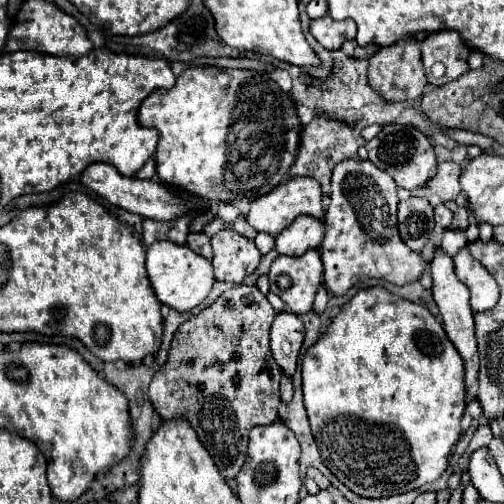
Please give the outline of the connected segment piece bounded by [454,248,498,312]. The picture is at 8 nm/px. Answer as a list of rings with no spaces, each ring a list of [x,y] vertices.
[[[462,248],[454,256],[456,276],[460,276],[460,282],[470,290],[470,306],[474,312],[484,312],[498,302],[498,286],[492,274],[480,266],[478,260],[470,256],[466,248]]]

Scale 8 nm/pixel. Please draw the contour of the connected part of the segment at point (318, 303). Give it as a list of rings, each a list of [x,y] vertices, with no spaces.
[[[322,282],[322,284],[320,284],[320,290],[316,292],[316,300],[314,300],[314,312],[316,312],[316,314],[322,314],[322,312],[324,312],[326,302],[328,302],[328,296],[330,296],[330,292],[326,290],[326,286],[324,286],[324,282]]]

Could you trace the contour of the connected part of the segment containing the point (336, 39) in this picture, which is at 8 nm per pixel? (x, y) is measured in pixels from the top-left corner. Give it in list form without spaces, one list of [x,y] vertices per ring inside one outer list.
[[[324,16],[310,22],[310,32],[324,48],[340,50],[342,42],[352,40],[356,36],[356,24],[352,20],[336,22],[330,16]]]

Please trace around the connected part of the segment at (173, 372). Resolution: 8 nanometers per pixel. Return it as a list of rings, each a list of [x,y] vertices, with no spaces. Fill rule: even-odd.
[[[240,284],[236,288],[226,290],[214,304],[204,308],[200,314],[190,316],[184,324],[178,326],[172,338],[168,360],[150,382],[148,396],[156,412],[164,420],[184,416],[196,430],[198,438],[202,440],[226,480],[236,480],[246,460],[250,428],[278,420],[280,366],[276,366],[268,344],[268,330],[272,318],[274,308],[268,304],[266,296],[256,286]]]

